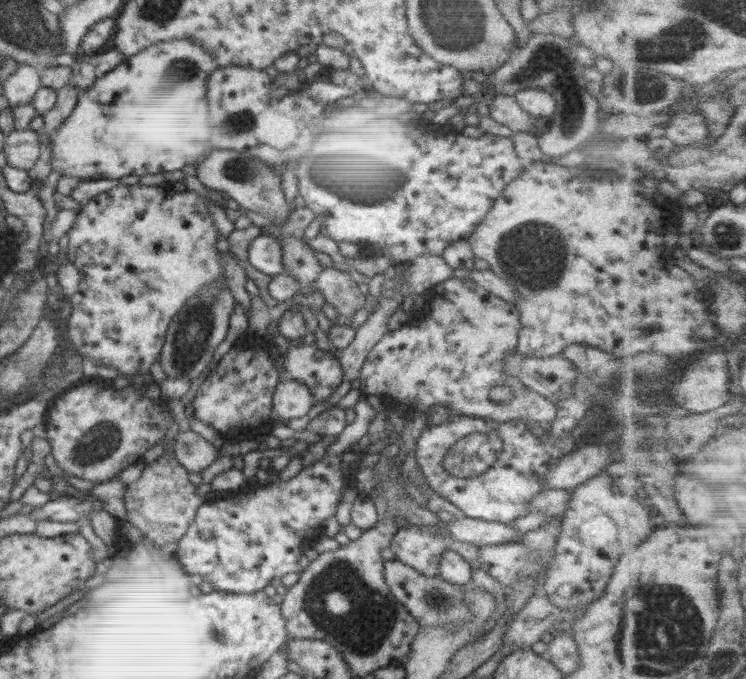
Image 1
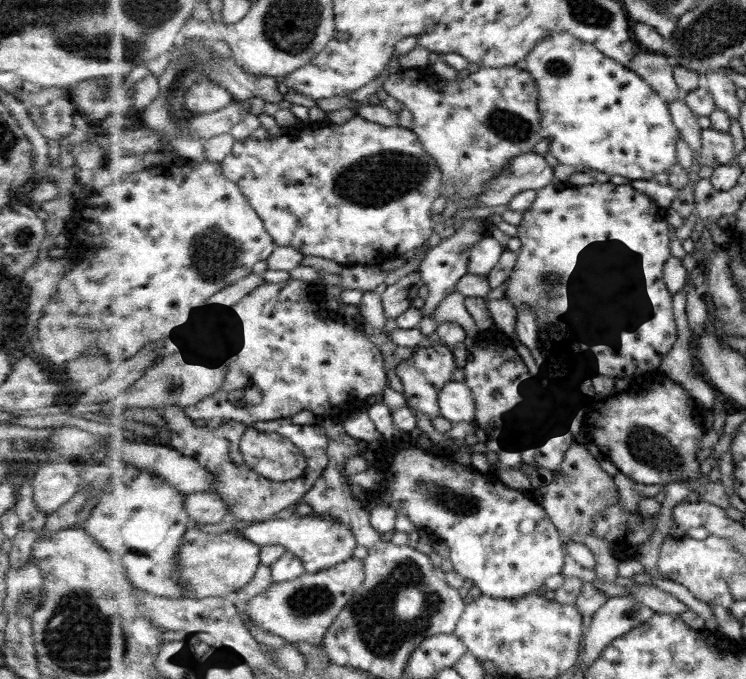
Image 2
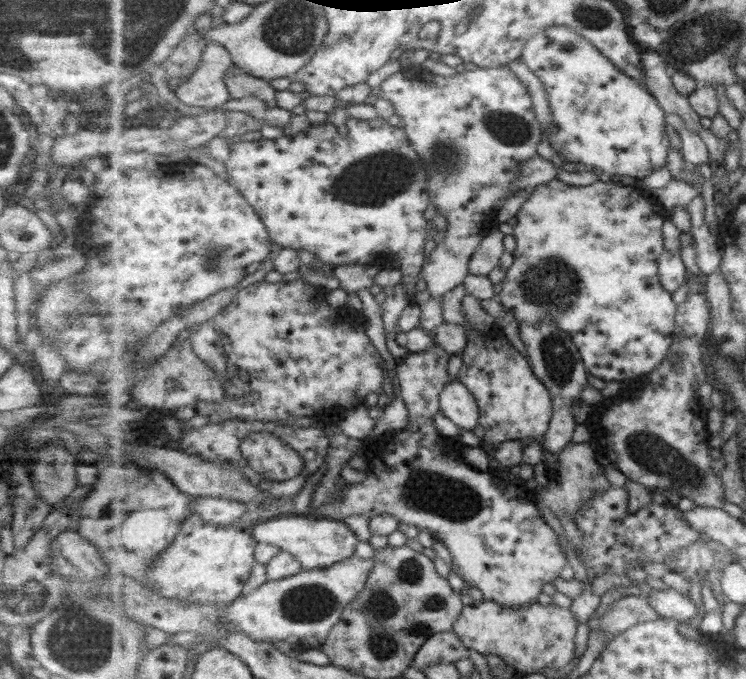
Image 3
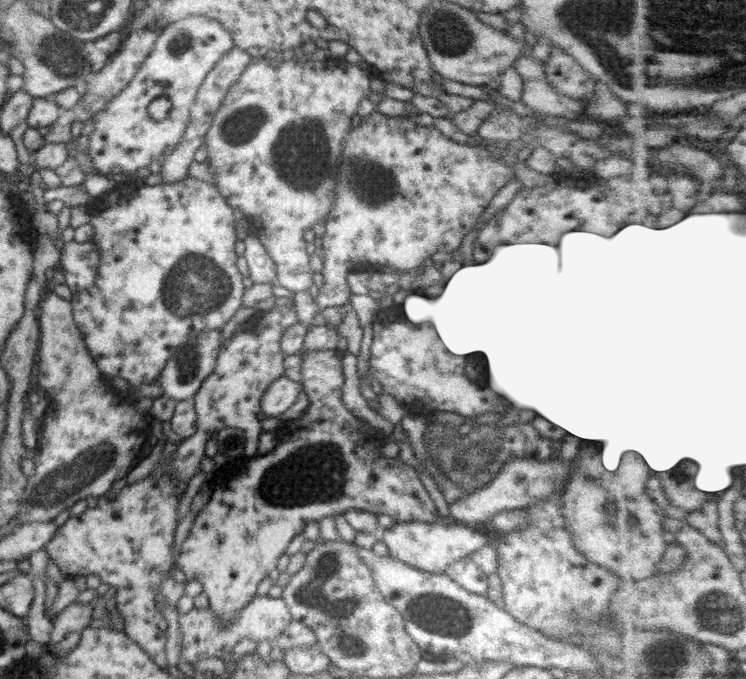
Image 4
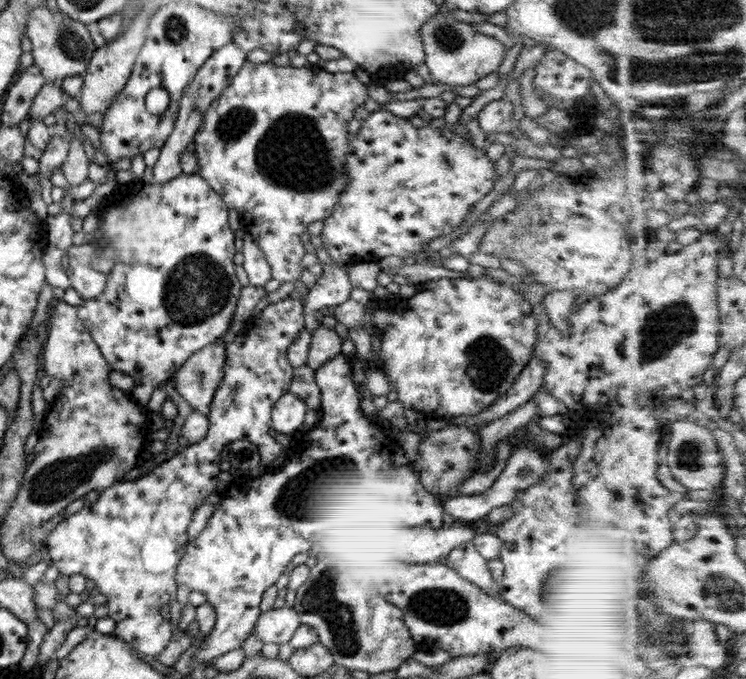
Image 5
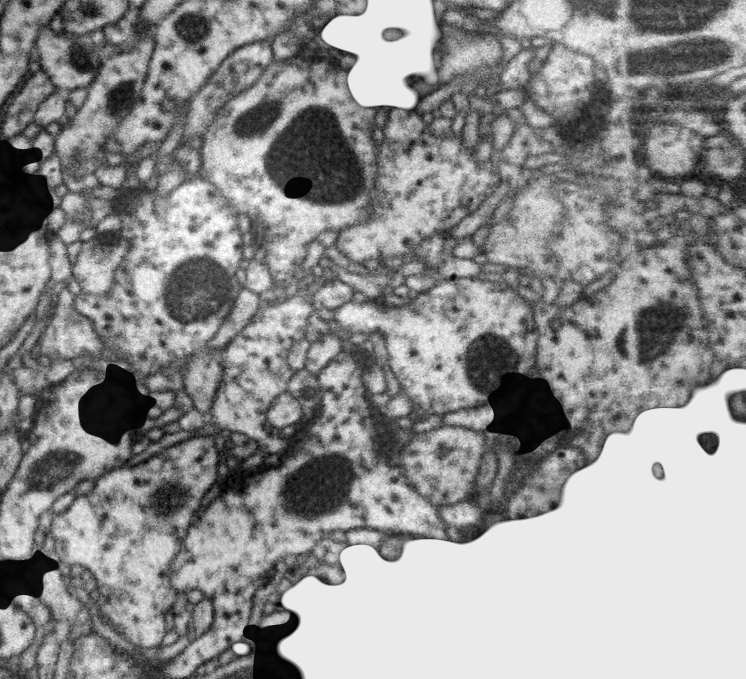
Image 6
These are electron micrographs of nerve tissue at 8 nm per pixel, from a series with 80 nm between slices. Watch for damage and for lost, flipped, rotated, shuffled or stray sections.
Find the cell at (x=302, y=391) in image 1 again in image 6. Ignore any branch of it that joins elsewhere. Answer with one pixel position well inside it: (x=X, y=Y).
(x=284, y=411)

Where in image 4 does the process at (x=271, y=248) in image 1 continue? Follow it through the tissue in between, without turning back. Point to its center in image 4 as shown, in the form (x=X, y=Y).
(x=262, y=269)

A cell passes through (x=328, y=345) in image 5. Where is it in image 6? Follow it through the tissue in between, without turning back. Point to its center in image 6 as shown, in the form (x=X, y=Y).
(x=320, y=353)

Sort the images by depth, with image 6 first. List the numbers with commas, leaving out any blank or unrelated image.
6, 5, 4, 3, 2, 1

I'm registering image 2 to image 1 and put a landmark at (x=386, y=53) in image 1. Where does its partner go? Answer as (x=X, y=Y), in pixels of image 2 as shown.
(x=359, y=53)

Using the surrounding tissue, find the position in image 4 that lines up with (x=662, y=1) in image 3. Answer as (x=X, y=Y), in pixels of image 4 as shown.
(x=87, y=12)

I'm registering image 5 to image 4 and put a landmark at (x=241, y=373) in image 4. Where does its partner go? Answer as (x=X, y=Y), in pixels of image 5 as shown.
(x=250, y=382)

